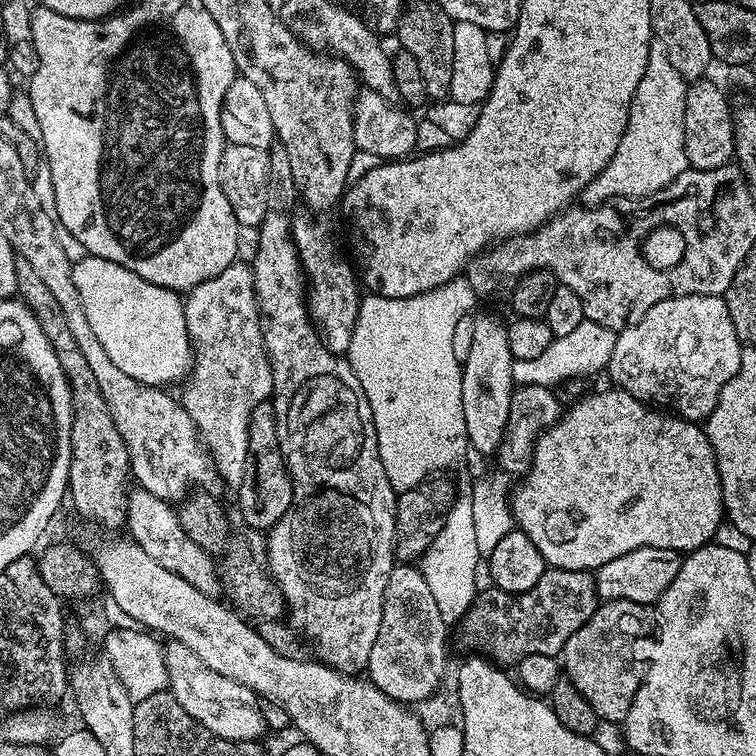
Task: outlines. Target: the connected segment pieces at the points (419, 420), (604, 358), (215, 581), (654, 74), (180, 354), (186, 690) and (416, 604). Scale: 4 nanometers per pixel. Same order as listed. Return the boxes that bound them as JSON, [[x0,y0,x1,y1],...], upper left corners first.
[[346,278,478,493],[512,320,616,388],[126,487,222,597],[582,39,688,208],[72,255,192,386],[163,640,266,741],[367,563,450,706]]

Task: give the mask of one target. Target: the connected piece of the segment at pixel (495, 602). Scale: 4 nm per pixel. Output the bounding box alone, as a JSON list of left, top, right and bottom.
[460,567,600,666]

